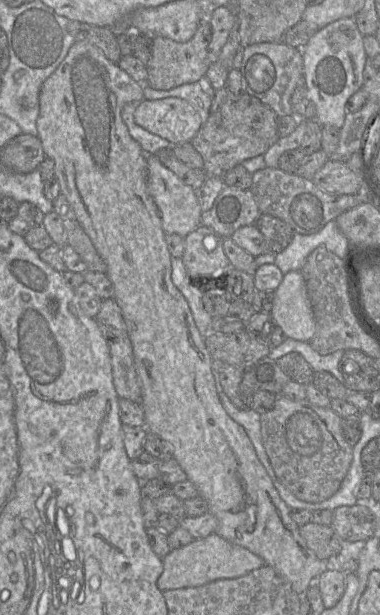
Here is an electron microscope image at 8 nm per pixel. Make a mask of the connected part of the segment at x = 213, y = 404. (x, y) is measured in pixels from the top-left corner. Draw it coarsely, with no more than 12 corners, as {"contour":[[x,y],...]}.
{"contour":[[76,40],[39,93],[60,193],[107,265],[161,437],[299,595],[300,536],[171,279],[122,120],[144,84]]}

